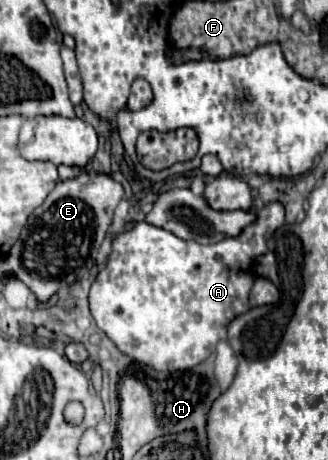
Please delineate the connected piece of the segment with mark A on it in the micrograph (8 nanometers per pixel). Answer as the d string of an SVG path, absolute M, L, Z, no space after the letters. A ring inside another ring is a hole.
M280 202L254 206L250 212L256 214L252 224L248 224L236 238L224 238L216 244L188 242L148 222L138 222L134 228L116 236L112 256L106 268L98 272L88 298L90 314L98 328L122 354L154 370L176 372L204 362L220 342L227 342L228 324L248 310L248 292L254 284L250 266L260 254L268 252L268 238L284 224L284 206Z

